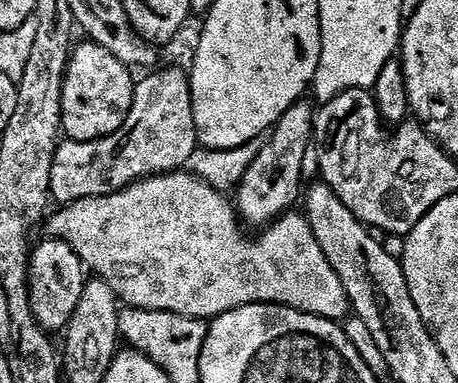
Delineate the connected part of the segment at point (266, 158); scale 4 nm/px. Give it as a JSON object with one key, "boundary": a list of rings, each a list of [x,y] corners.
{"boundary":[[[306,102],[293,104],[274,125],[264,150],[256,154],[252,166],[248,166],[244,178],[236,185],[236,211],[247,225],[269,225],[279,216],[289,213],[293,209],[290,207],[297,200],[299,203],[298,187],[302,184],[302,167],[306,164],[306,151],[311,151],[312,148],[315,115],[315,109],[310,109]]]}

